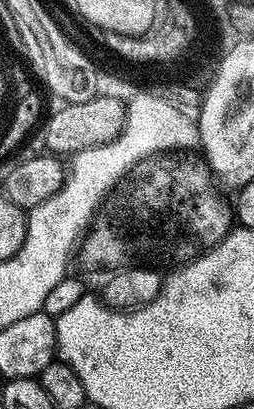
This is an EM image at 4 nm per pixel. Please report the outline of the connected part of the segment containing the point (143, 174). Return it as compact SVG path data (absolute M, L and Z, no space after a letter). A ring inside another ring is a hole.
M185 150L158 152L134 164L128 175L112 189L107 200L110 208L102 207L93 216L91 227L83 236L85 245L81 248L82 258L97 268L116 270L125 265L136 265L138 262L152 262L154 265L161 264L164 260L188 262L197 259L202 252L214 248L231 231L231 204L221 197L212 168L200 155L193 155L197 154L190 154ZM138 207L141 213L153 216L138 216L135 212L128 212Z

